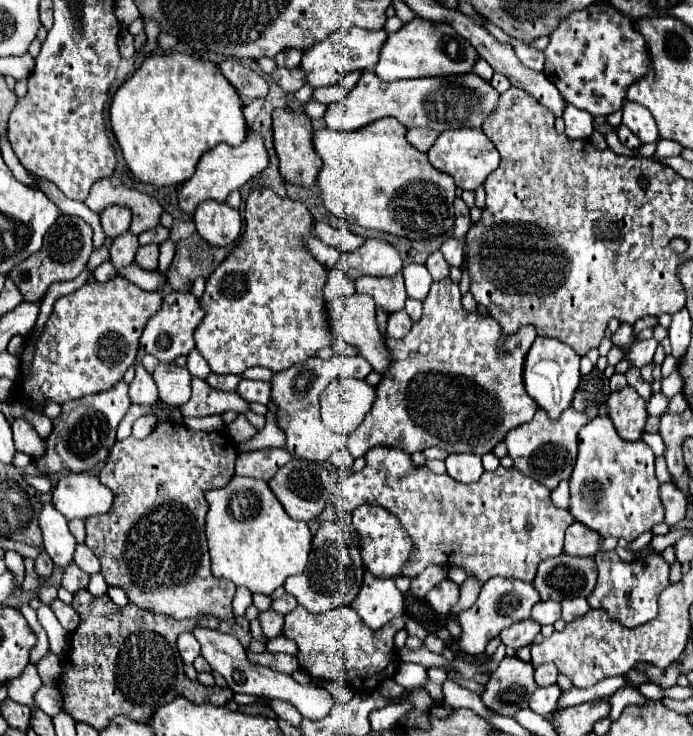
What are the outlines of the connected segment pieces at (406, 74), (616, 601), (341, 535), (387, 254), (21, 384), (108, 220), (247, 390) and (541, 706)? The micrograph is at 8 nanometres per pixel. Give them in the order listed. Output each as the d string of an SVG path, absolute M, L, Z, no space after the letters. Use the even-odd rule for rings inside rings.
M413 18L403 24L399 32L389 34L379 50L379 62L375 72L381 80L405 80L405 78L423 78L423 76L447 76L469 72L477 60L477 50L465 42L465 38L457 36L449 24L429 22L425 18Z
M599 552L595 554L597 562L597 584L593 594L589 594L587 602L591 608L603 608L613 620L627 628L641 626L657 616L659 592L669 586L669 564L661 554L647 554L631 564L619 560L615 552Z
M317 520L317 530L313 534L307 568L297 576L287 578L285 590L287 594L295 596L297 602L311 614L325 614L333 608L351 604L363 586L363 576L365 572L363 572L359 546L355 544L353 536L347 532L345 524Z
M375 238L349 254L341 254L337 268L351 280L361 276L393 276L403 270L403 260L389 242Z
M115 276L105 284L89 280L77 292L61 296L37 342L33 376L29 380L19 376L15 382L17 400L39 412L43 400L65 404L87 394L109 390L135 362L145 322L159 306L159 292L143 292L123 276Z
M109 206L101 214L101 226L105 230L105 236L109 238L125 234L129 230L129 222L131 222L131 212L121 206Z
M241 380L237 386L237 392L249 400L249 402L259 402L259 404L269 404L271 400L271 384L263 380Z
M557 684L547 686L547 688L537 688L533 698L529 700L529 708L541 716L547 716L549 712L555 710L559 696L561 696L561 688Z

